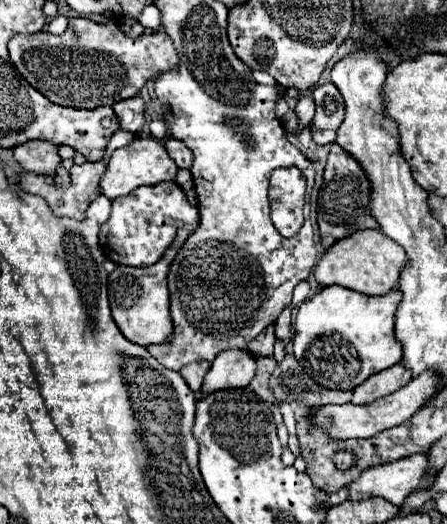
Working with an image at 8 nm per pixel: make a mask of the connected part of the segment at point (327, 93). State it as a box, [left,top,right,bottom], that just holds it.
[312,82,346,130]

